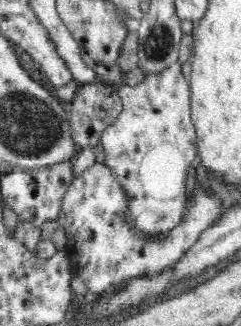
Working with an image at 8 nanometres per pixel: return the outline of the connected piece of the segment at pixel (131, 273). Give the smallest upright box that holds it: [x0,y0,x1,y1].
[58,163,223,297]

